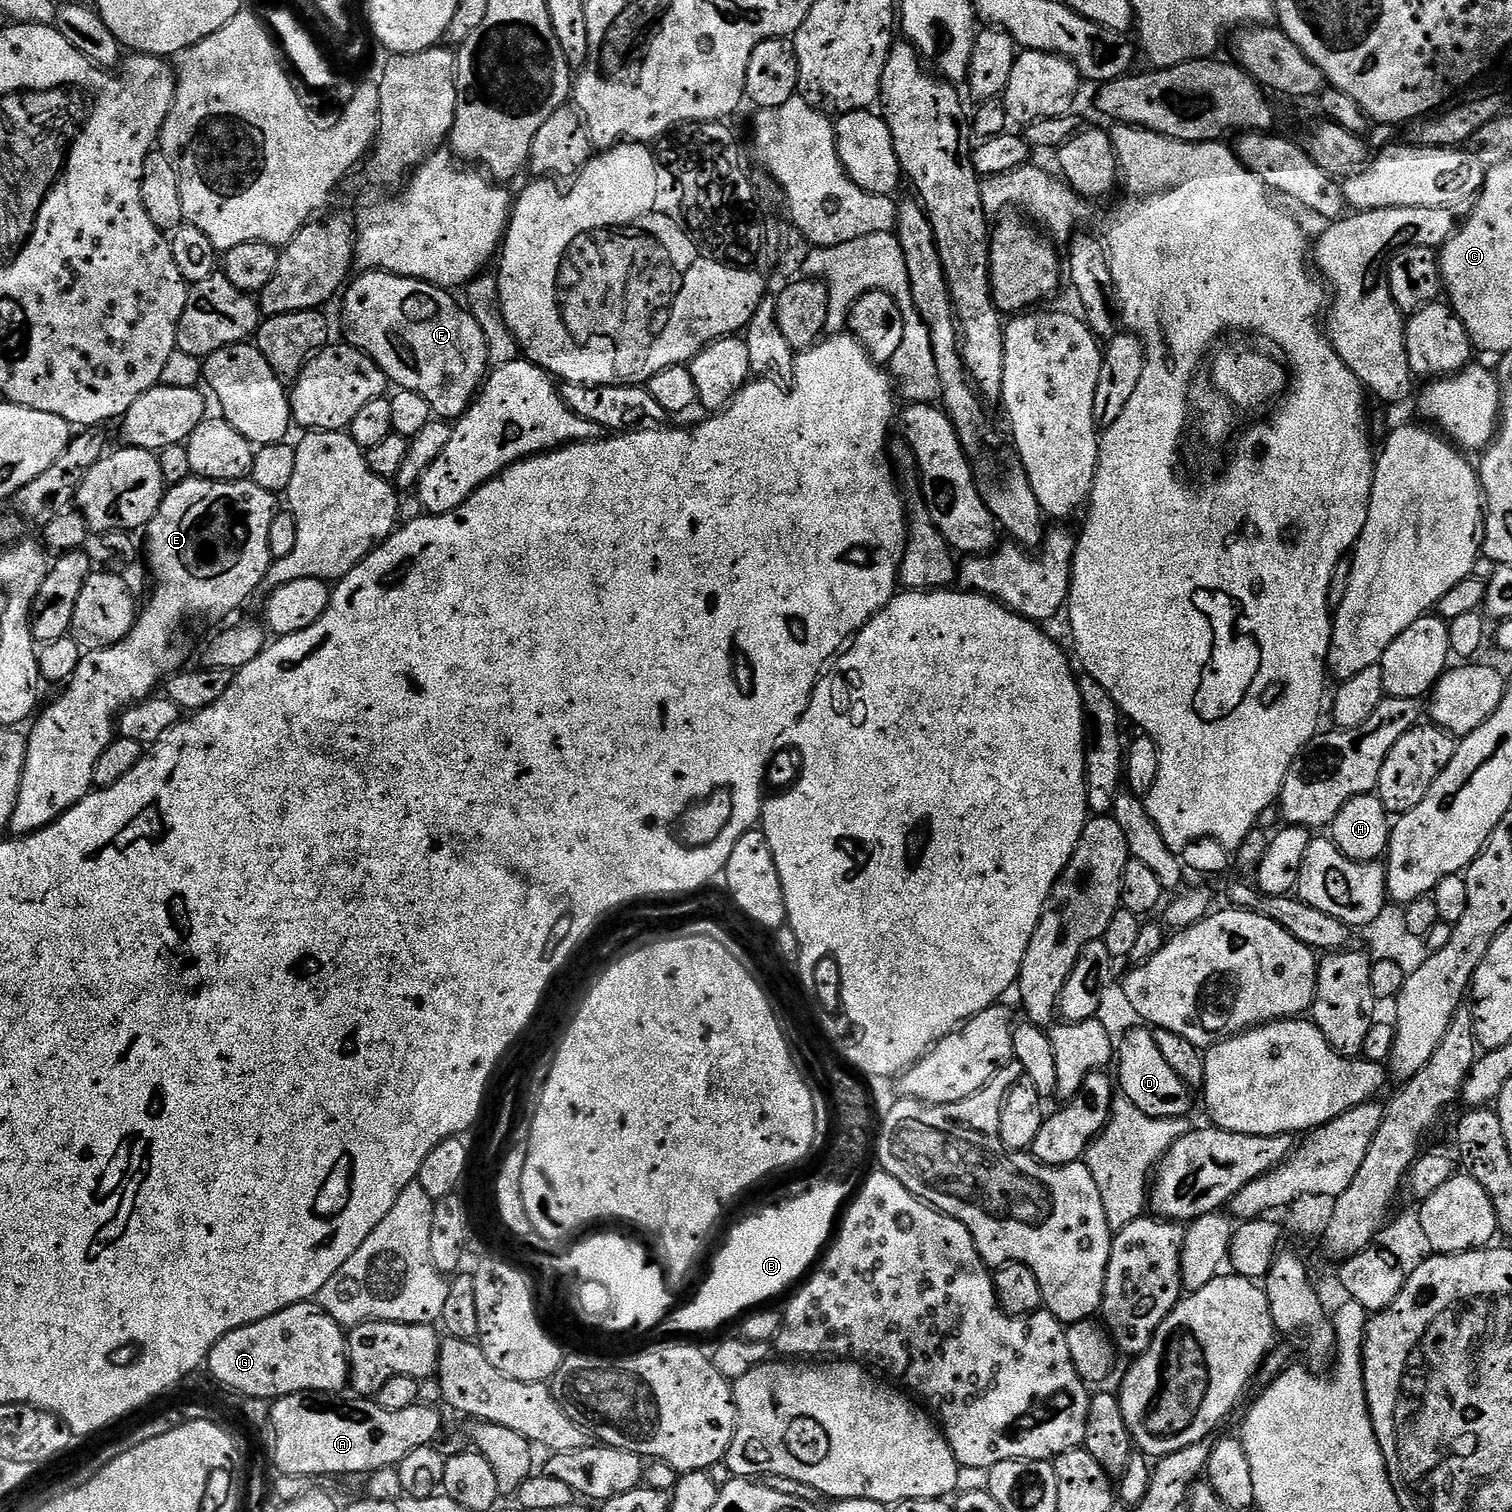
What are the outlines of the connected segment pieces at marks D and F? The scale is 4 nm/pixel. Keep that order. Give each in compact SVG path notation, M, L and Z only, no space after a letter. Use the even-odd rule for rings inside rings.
M1137 1026L1129 1029L1118 1040L1118 1064L1120 1060L1120 1080L1118 1076L1119 1091L1142 1114L1170 1118L1171 1116L1187 1117L1192 1108L1192 1096L1187 1084L1170 1070L1166 1058L1162 1058L1162 1050L1158 1050L1158 1042L1153 1029L1148 1026ZM1192 1095L1192 1096L1191 1096Z
M361 271L359 275L343 293L347 343L359 352L366 352L397 389L420 394L432 408L433 417L449 422L459 420L483 385L490 368L486 338L472 313L467 307L459 308L453 293L438 285L396 276L392 272Z

